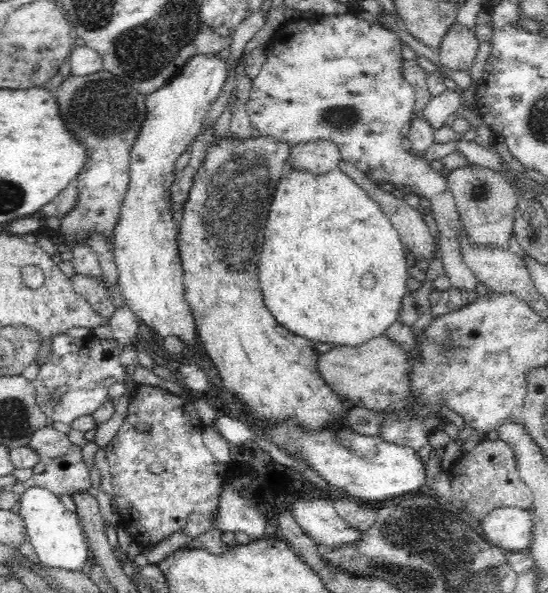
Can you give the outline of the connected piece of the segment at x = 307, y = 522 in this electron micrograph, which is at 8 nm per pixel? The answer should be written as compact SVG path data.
M299 496L292 503L291 515L306 536L310 536L320 546L338 548L355 543L363 532L350 528L335 511L333 500L322 496Z

